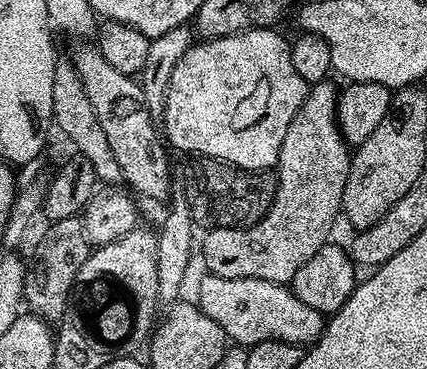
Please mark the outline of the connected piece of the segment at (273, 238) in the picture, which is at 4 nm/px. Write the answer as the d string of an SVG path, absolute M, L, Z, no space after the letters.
M328 80L318 81L305 94L305 102L299 107L299 111L295 115L295 119L291 119L291 127L287 127L287 135L283 135L283 147L279 147L279 159L275 166L275 176L277 179L277 191L273 195L273 202L267 211L267 215L262 221L257 221L254 225L246 225L240 229L211 229L204 234L205 238L200 238L199 253L205 256L205 265L210 274L216 277L226 277L227 279L267 279L271 283L279 283L280 285L292 282L295 271L299 271L299 267L303 267L303 263L307 263L307 259L311 259L311 255L315 255L315 251L319 251L330 240L329 232L333 229L333 220L338 219L341 210L341 200L343 199L344 184L347 183L348 171L350 167L350 146L345 144L341 137L341 132L337 126L337 94L338 86L329 85Z

